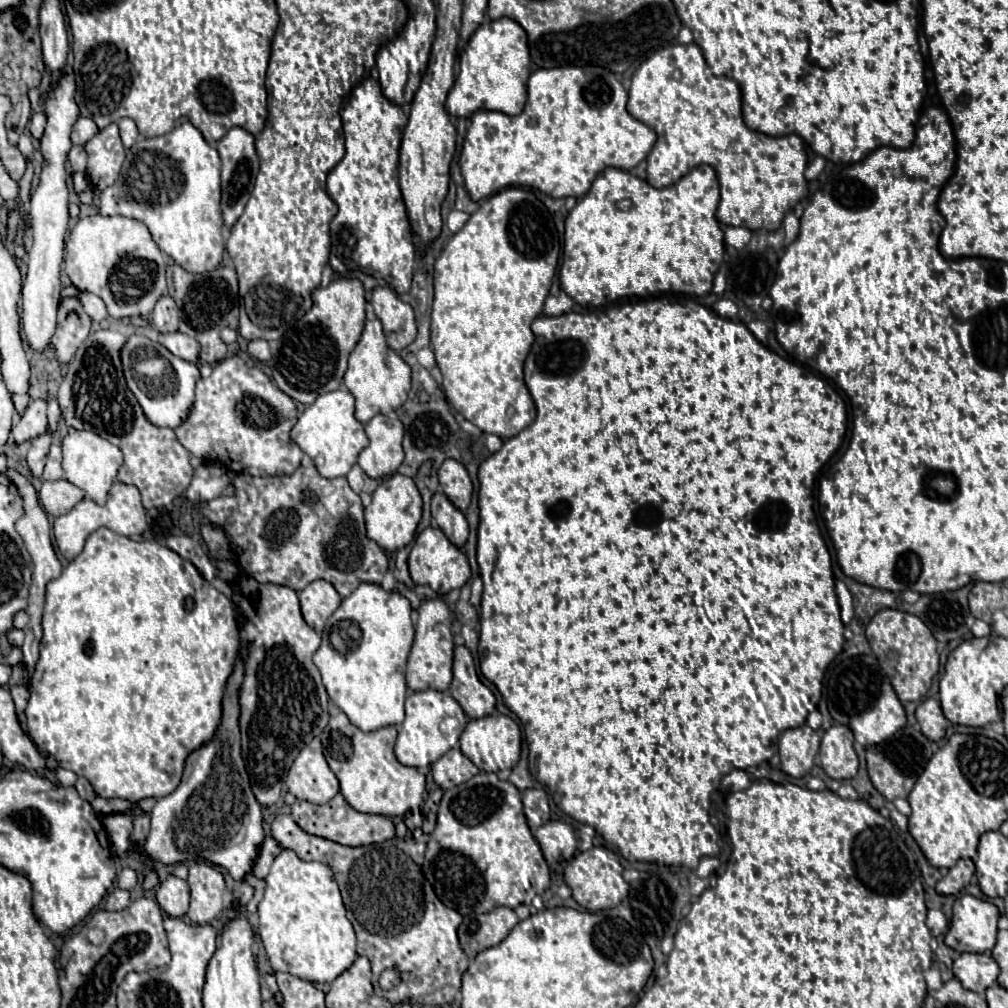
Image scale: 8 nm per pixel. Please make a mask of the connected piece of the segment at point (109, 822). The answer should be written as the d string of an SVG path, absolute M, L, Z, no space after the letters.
M111 813L111 815L103 817L103 825L109 833L113 851L119 857L123 857L131 849L129 835L131 835L131 829L133 829L133 817L127 815L127 813Z

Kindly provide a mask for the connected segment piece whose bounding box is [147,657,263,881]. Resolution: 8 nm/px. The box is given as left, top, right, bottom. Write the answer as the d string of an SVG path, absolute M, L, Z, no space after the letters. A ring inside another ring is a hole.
M241 657L235 663L235 671L227 681L223 697L223 719L217 735L211 743L193 751L187 757L181 785L167 797L157 799L151 811L151 831L147 841L147 855L165 863L183 863L205 859L219 867L225 867L234 880L244 880L252 871L263 843L261 805L251 793L249 775L243 767L239 745L239 685L243 679ZM229 815L235 815L229 819ZM229 825L229 827L225 827ZM213 831L213 833L211 833Z

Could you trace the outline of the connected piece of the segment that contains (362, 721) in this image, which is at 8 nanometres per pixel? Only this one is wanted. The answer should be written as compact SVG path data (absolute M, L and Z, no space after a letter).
M361 583L349 597L345 597L339 609L327 619L323 629L323 643L317 649L313 661L321 671L325 689L333 703L349 717L353 725L363 731L375 731L387 725L399 725L405 717L405 665L413 645L411 605L399 591L385 591L381 585Z

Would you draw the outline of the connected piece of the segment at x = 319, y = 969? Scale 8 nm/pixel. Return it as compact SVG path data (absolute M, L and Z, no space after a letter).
M291 849L281 851L281 855L273 861L269 875L265 877L265 895L259 903L259 935L263 939L273 971L287 971L313 983L331 983L345 969L349 969L357 957L355 931L345 917L345 905L333 879L333 871L325 863L299 859Z

